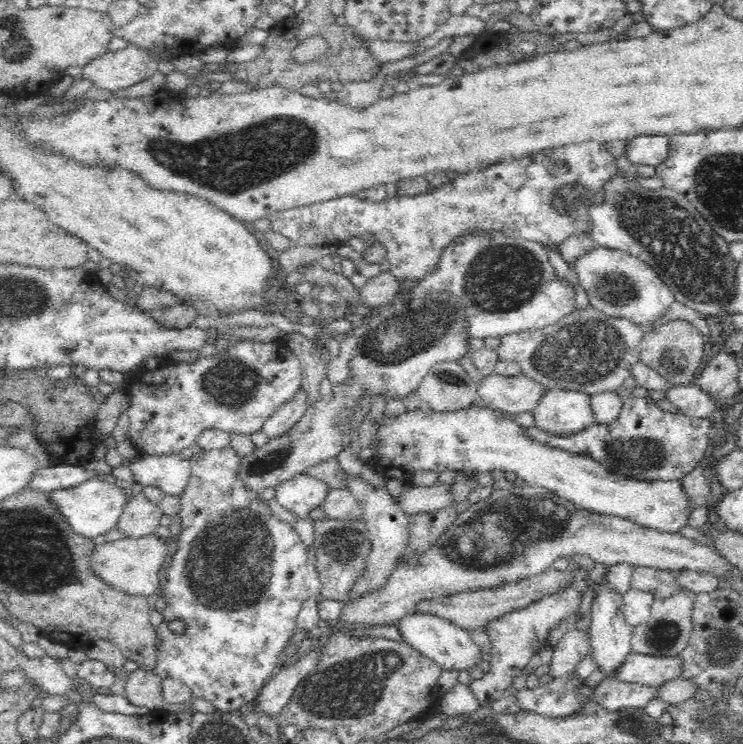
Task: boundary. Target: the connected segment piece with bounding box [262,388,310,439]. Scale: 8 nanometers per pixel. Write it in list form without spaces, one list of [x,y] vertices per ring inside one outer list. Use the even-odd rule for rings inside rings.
[[[304,388],[298,389],[290,400],[284,402],[272,413],[272,416],[263,424],[262,432],[265,432],[270,439],[282,436],[302,418],[308,406],[310,406],[308,392]]]

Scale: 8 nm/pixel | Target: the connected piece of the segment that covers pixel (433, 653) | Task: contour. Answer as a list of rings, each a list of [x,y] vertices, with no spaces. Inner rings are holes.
[[[413,611],[399,619],[397,627],[405,643],[434,660],[444,670],[470,674],[474,668],[485,666],[484,656],[482,656],[478,644],[474,644],[472,636],[464,628],[450,623],[449,620]]]

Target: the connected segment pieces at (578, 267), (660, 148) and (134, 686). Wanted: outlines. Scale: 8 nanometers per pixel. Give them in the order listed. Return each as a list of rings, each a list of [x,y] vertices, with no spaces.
[[[598,246],[596,250],[592,250],[586,256],[578,258],[573,265],[578,276],[578,284],[586,290],[590,305],[608,314],[608,316],[626,317],[626,319],[634,321],[636,324],[658,324],[664,318],[665,313],[669,311],[672,304],[674,304],[674,293],[658,276],[658,273],[654,272],[654,269],[649,264],[626,252]]]
[[[637,136],[628,141],[625,156],[637,168],[640,165],[658,167],[670,159],[670,137]]]
[[[134,670],[125,684],[124,694],[136,706],[147,706],[152,710],[162,709],[162,705],[165,704],[162,680],[154,670]]]

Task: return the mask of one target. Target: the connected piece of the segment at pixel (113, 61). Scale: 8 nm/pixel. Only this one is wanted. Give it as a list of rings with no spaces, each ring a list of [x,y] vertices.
[[[132,45],[119,51],[109,51],[82,68],[79,78],[97,84],[107,91],[129,88],[156,74],[158,66],[150,53]]]

